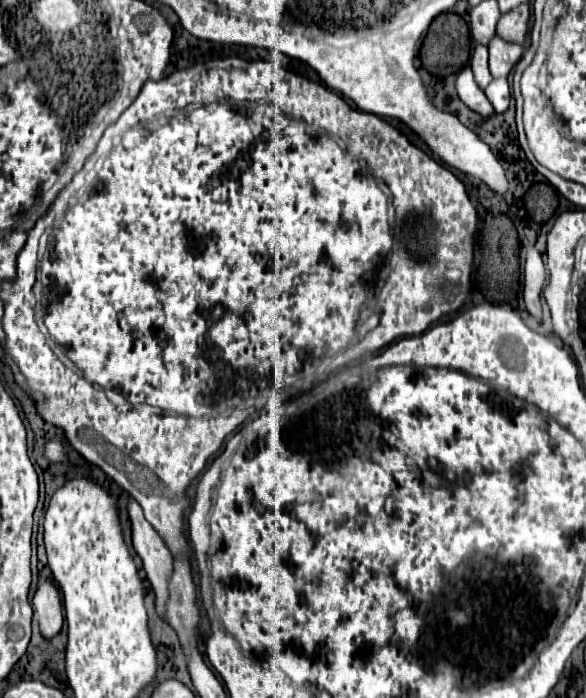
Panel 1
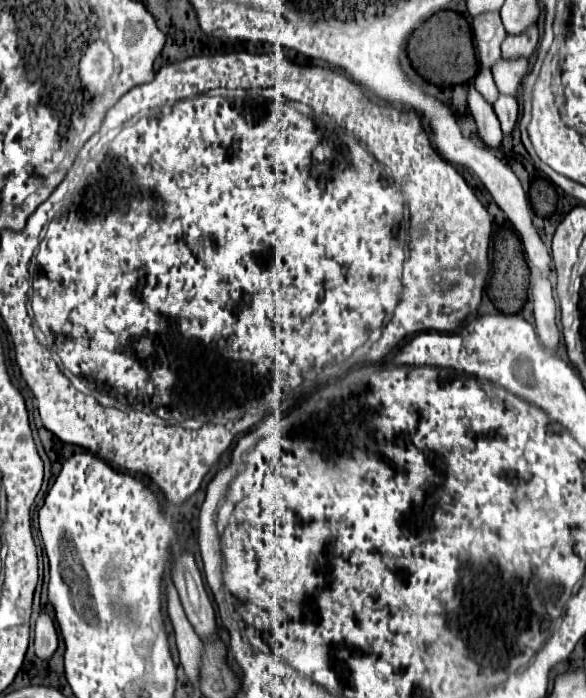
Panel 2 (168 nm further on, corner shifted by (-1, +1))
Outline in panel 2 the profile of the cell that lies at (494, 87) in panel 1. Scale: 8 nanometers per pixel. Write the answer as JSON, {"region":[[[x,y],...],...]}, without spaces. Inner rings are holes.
{"region":[[[501,94],[497,98],[497,102],[493,104],[495,108],[495,114],[501,122],[501,130],[503,134],[511,134],[515,124],[517,124],[517,116],[519,116],[519,106],[517,106],[517,100],[513,96],[505,96]]]}

